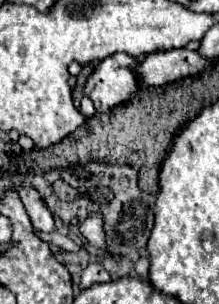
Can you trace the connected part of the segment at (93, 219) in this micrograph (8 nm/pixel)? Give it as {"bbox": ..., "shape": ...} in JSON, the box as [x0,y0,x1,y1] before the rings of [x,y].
{"bbox":[80,211,108,249],"shape":[[[92,211],[86,217],[86,221],[80,223],[80,233],[92,247],[108,249],[106,241],[104,241],[104,221],[102,221],[102,213],[100,211]]]}

